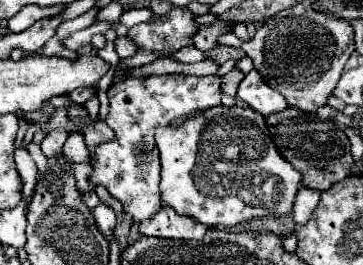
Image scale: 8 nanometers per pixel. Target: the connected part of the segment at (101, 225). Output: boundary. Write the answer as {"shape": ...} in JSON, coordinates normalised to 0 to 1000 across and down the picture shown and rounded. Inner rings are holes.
{"shape":[[[270,774],[270,781],[253,789],[253,819],[264,834],[264,857],[281,872],[281,887],[298,909],[309,909],[309,894],[314,894],[309,879],[314,879],[314,857],[320,857],[320,804],[292,774]]]}

